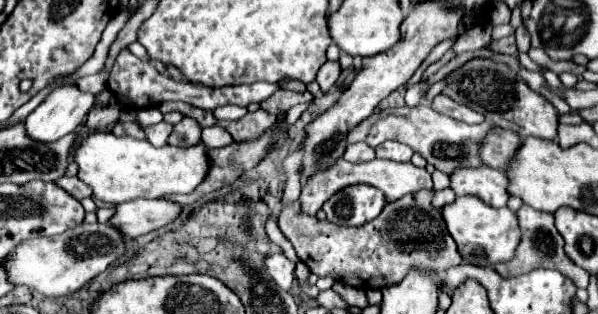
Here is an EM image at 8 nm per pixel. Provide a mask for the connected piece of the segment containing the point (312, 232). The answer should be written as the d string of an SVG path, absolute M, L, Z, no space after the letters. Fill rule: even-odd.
M424 189L386 203L382 213L362 227L318 221L316 217L304 215L296 201L282 211L278 227L294 245L298 259L304 261L318 277L330 275L332 279L358 289L382 289L400 283L410 267L440 273L462 263L456 243L442 219L442 211L432 207L432 195L434 189Z

